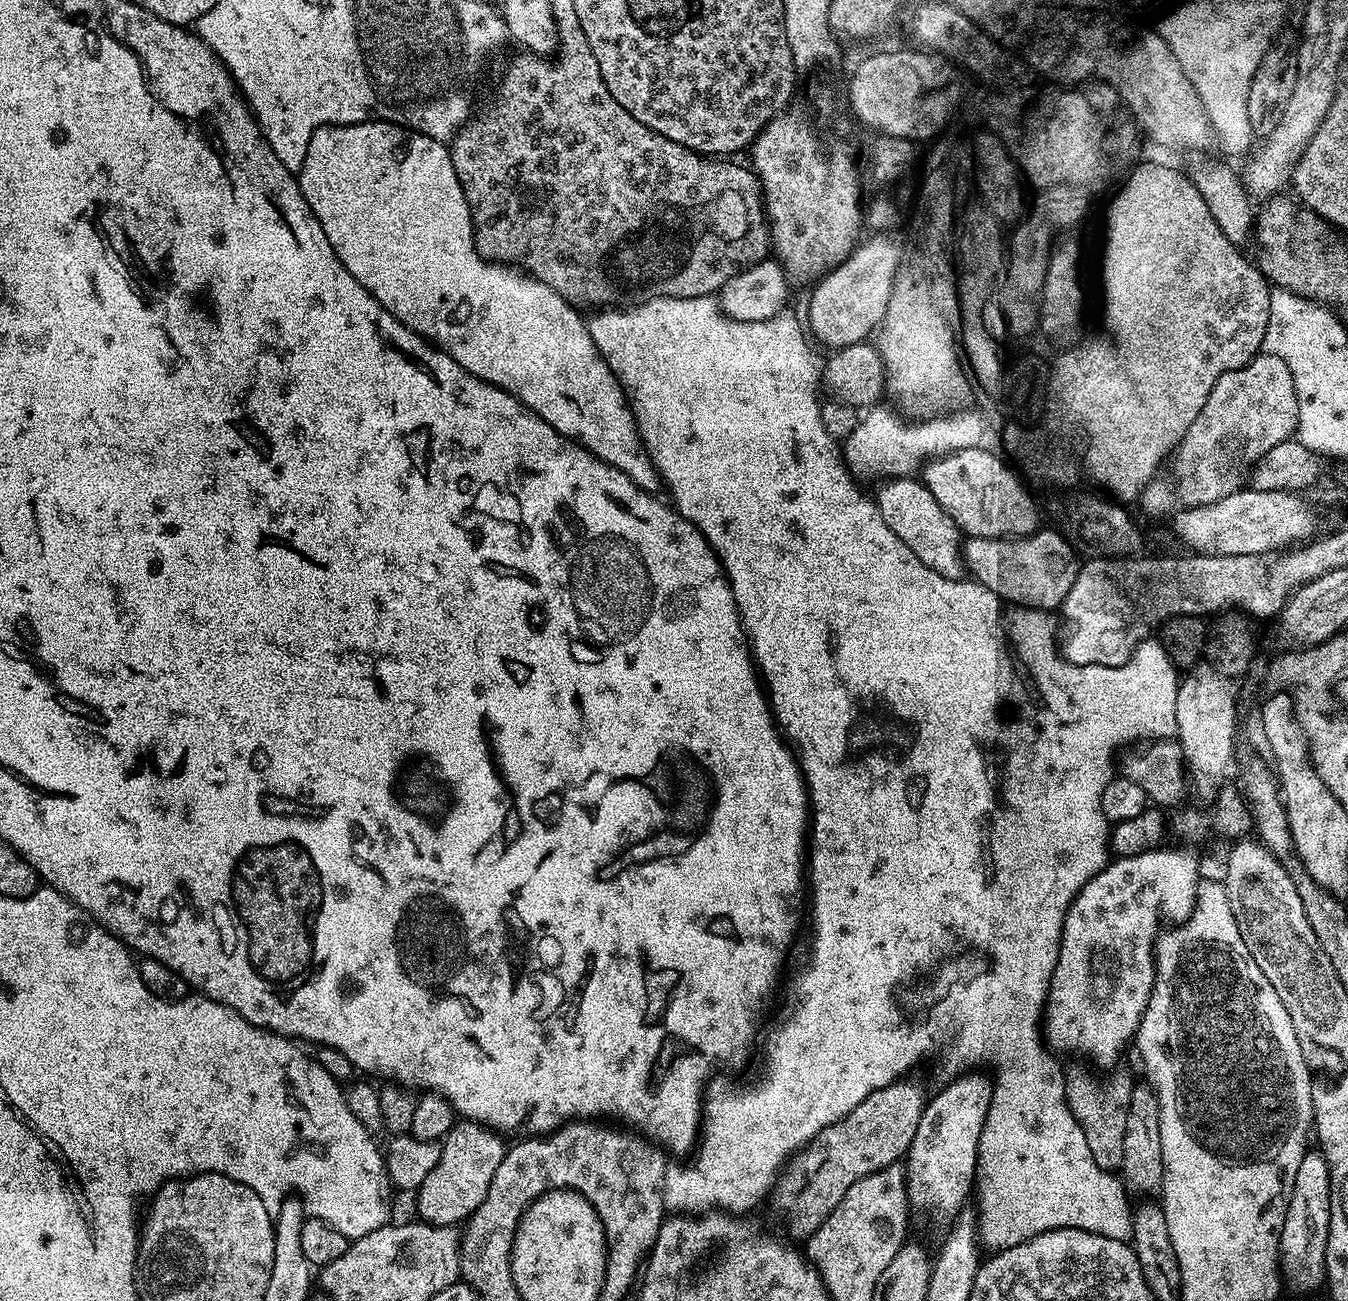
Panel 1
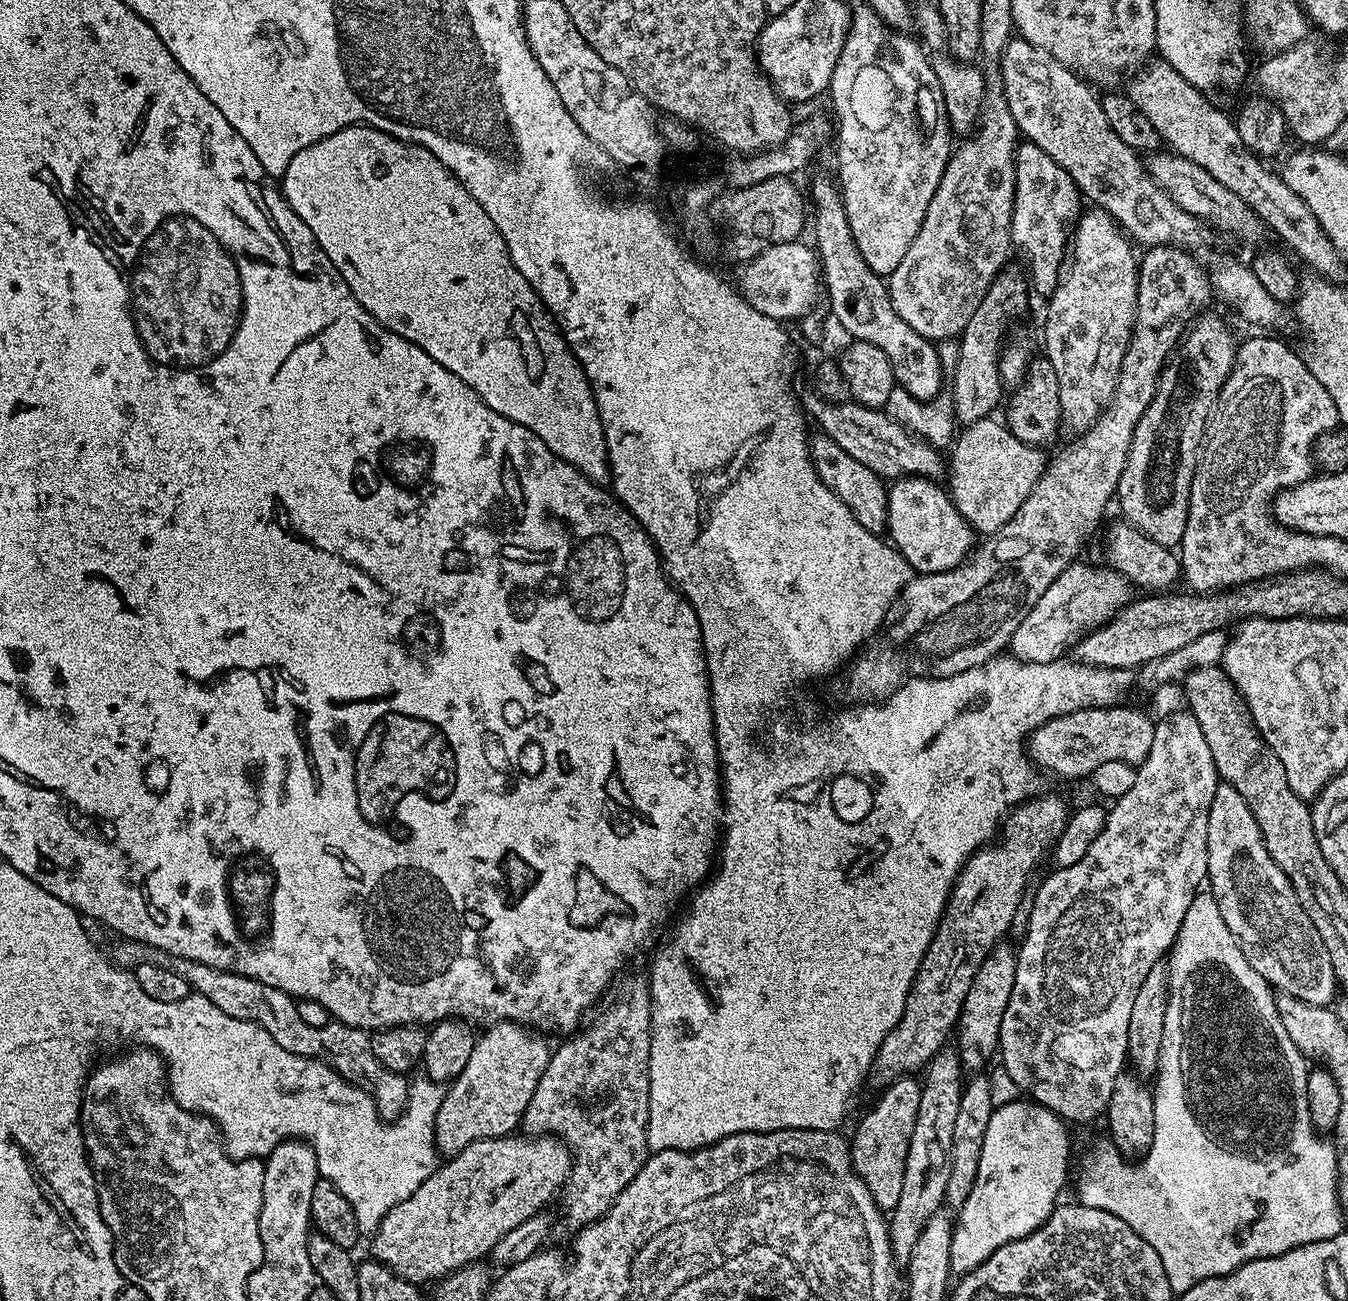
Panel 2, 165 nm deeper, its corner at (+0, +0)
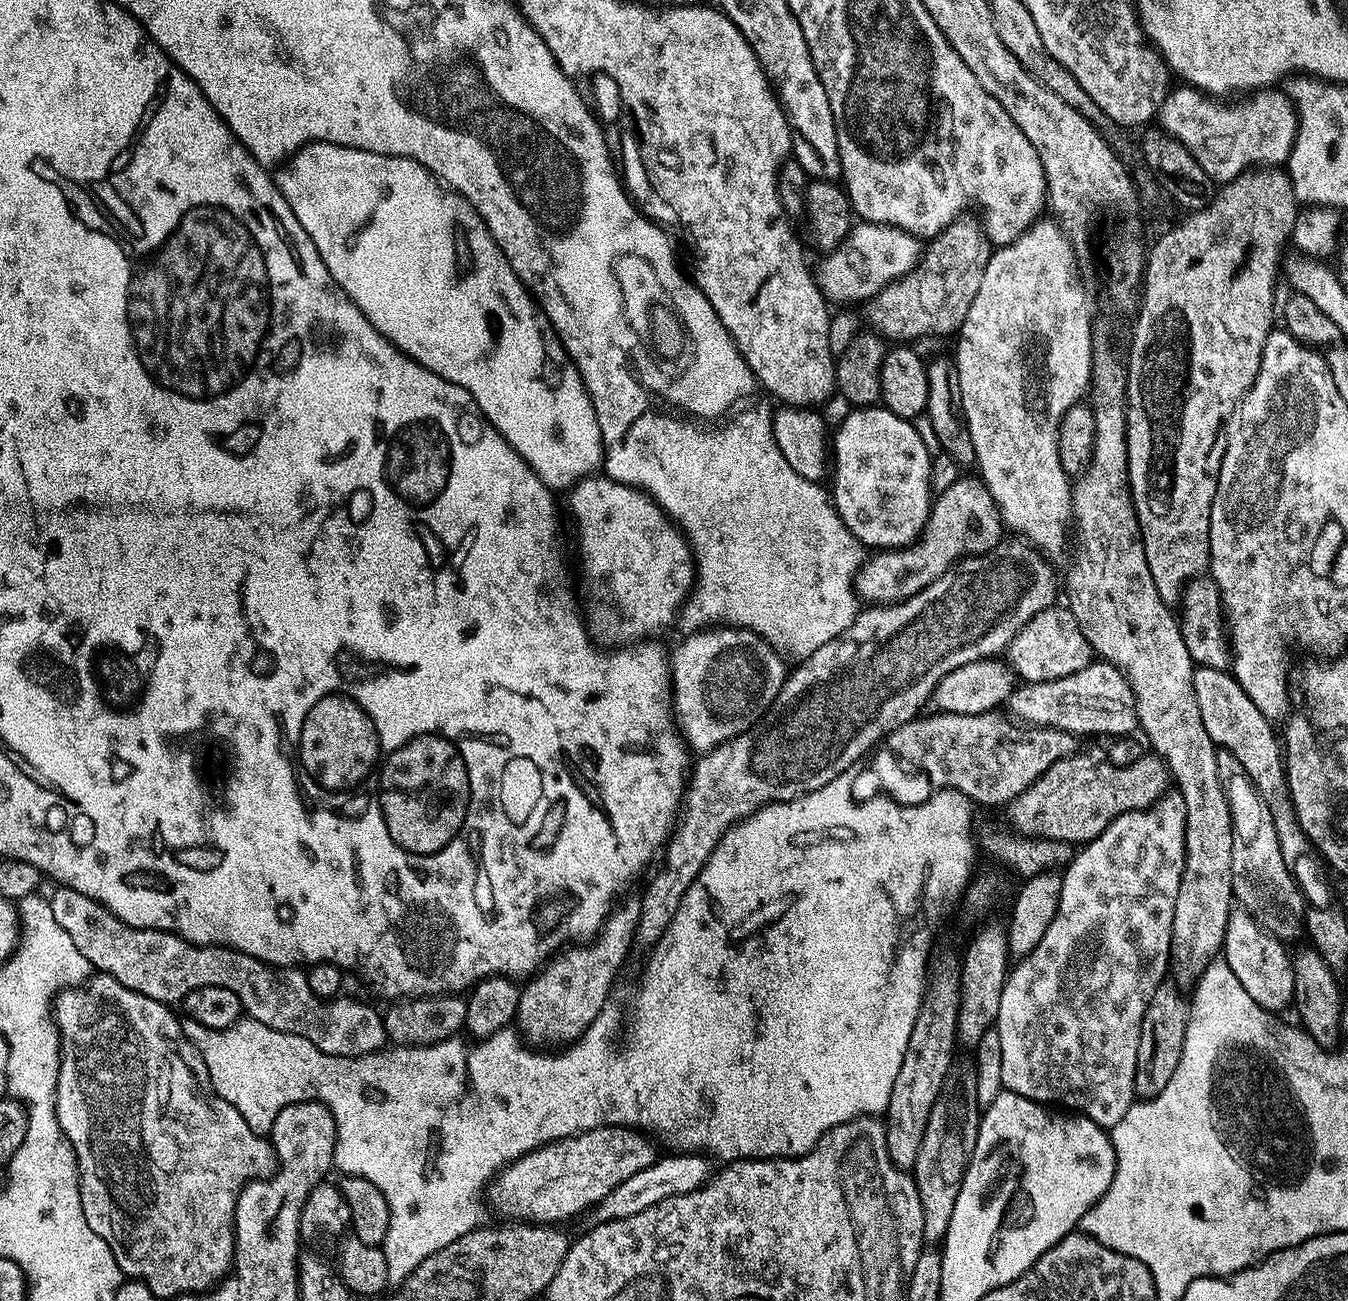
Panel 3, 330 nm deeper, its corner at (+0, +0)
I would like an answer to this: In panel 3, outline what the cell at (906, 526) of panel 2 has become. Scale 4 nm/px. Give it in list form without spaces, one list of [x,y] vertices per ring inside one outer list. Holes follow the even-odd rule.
[[[864,406],[859,410],[852,410],[852,413],[840,424],[840,433],[834,436],[834,473],[831,475],[830,495],[832,503],[836,505],[836,513],[842,518],[842,522],[851,532],[860,539],[860,543],[868,550],[895,550],[906,548],[909,544],[916,543],[920,539],[927,523],[928,513],[934,499],[934,489],[929,483],[931,478],[932,456],[922,446],[922,438],[918,438],[918,430],[911,419],[899,416],[883,406]]]

